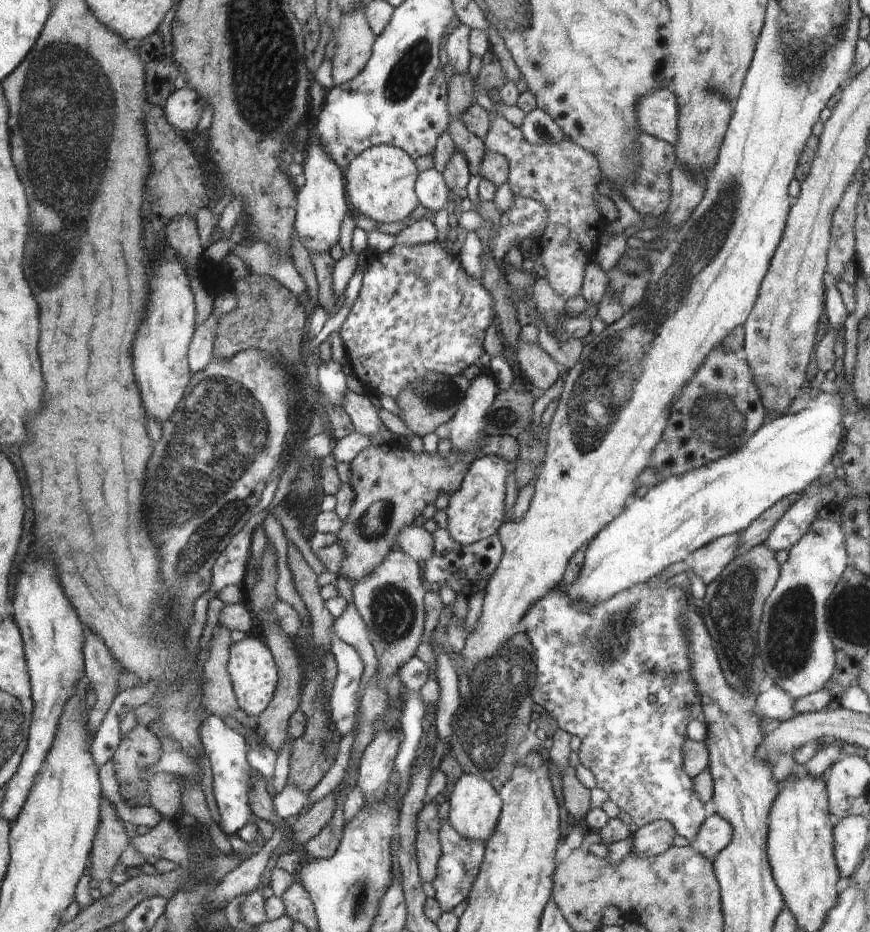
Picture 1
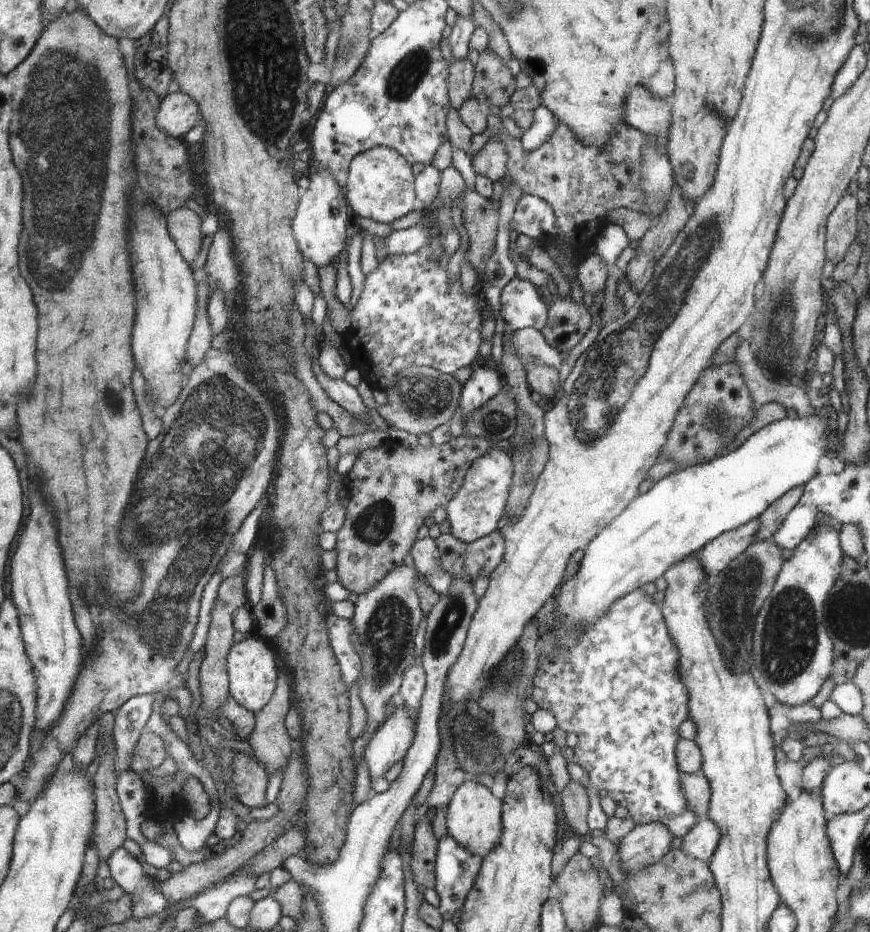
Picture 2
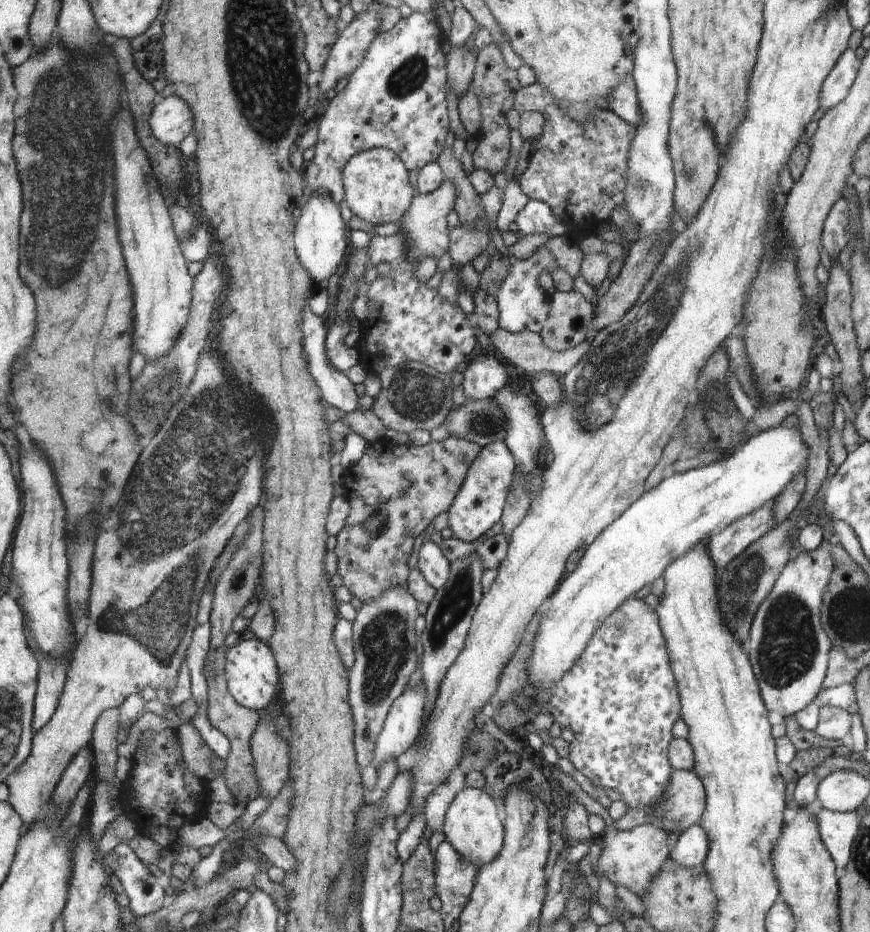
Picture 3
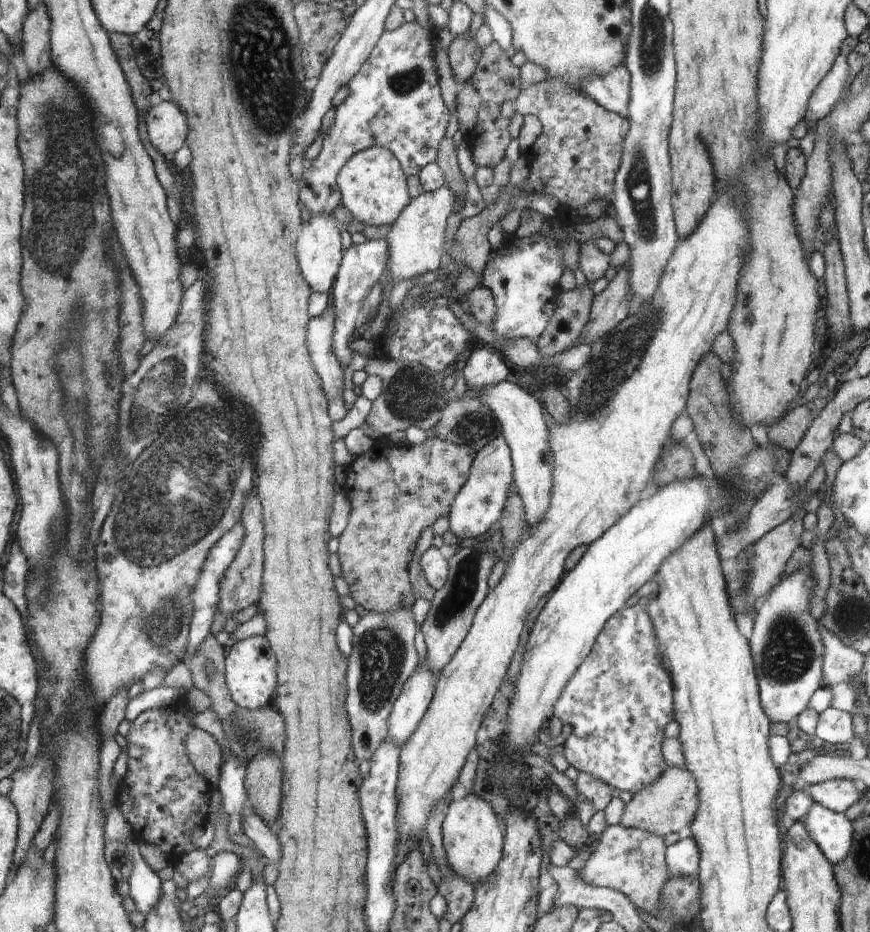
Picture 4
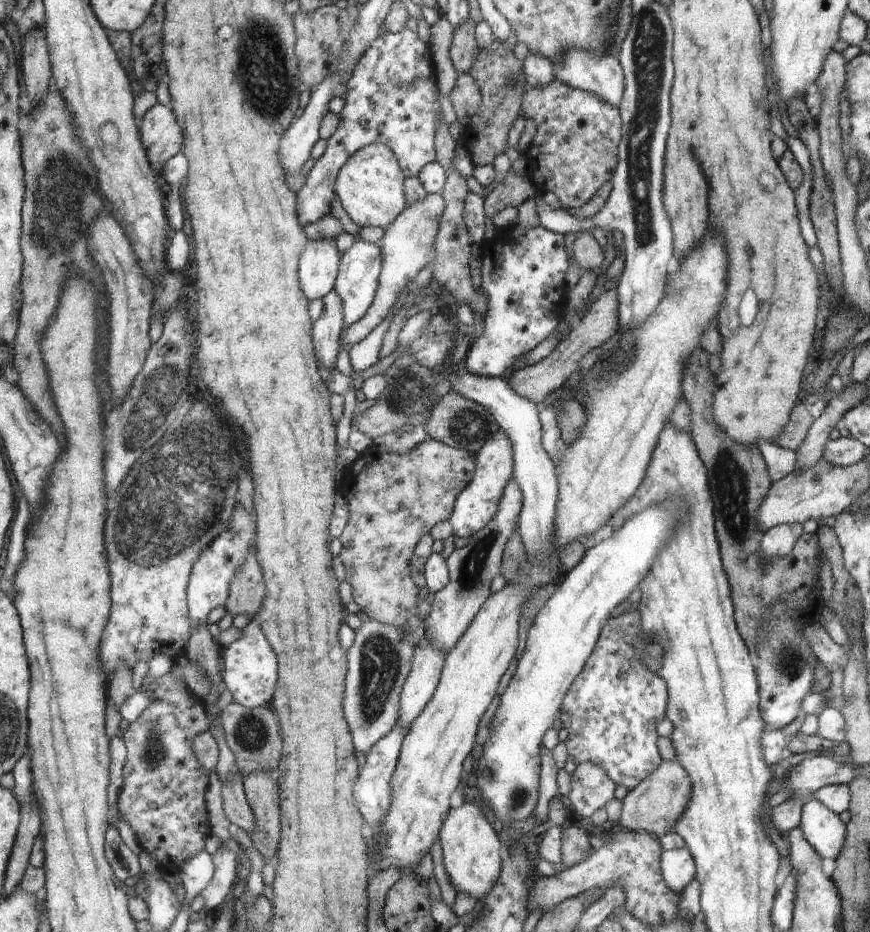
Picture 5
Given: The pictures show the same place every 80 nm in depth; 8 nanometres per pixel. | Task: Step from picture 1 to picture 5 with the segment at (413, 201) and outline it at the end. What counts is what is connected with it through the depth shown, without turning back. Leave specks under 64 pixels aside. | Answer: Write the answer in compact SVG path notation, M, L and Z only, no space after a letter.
M370 143L358 149L341 169L336 182L336 194L350 220L360 228L381 226L384 229L388 224L392 225L394 218L400 216L400 212L405 209L402 182L406 176L396 159L397 155L389 146Z

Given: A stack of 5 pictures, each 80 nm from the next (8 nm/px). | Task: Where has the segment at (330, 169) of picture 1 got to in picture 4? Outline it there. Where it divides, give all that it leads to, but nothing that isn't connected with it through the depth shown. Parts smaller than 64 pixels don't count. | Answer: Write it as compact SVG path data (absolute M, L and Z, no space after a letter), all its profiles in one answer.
M333 214L310 217L305 228L301 230L297 242L297 261L301 267L302 278L309 283L313 293L330 293L343 257L343 235L344 231Z

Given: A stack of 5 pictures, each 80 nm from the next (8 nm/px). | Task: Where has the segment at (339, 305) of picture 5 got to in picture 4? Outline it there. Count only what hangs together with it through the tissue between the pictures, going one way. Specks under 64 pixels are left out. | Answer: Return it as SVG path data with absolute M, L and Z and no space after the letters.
M331 298L327 310L320 316L312 316L306 327L311 361L331 400L342 397L344 387L343 368L333 349L336 318L336 304Z

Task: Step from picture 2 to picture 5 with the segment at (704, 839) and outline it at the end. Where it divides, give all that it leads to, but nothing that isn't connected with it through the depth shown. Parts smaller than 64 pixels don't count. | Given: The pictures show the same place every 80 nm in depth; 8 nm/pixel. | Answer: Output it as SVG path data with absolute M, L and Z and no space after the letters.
M687 847L674 850L663 849L660 870L665 885L679 895L695 877L695 862Z

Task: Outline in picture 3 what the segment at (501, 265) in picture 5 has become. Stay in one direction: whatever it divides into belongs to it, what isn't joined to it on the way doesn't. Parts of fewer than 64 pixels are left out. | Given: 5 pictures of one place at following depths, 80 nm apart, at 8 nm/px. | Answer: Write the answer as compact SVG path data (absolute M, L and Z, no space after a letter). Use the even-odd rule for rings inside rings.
M544 245L539 246L528 258L506 256L502 261L507 264L507 275L502 280L495 297L499 308L499 328L516 334L524 331L539 334L544 321L548 318L551 298L538 284L538 278L542 272L549 272L552 275L552 272L559 268L558 263ZM483 355L474 358L463 370L462 388L468 400L494 398L506 384L508 373L501 358Z

